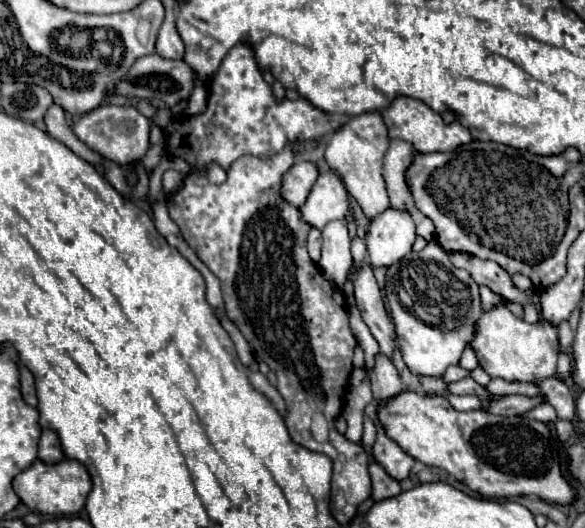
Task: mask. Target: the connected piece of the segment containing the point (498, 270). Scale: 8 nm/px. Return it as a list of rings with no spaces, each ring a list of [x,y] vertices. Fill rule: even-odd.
[[[450,253],[450,261],[452,261],[454,267],[466,269],[478,285],[490,287],[492,291],[500,293],[502,297],[506,297],[512,303],[520,303],[520,305],[526,305],[528,301],[530,303],[538,303],[538,295],[532,289],[530,289],[530,295],[518,291],[512,285],[510,275],[498,263],[494,263],[494,261],[478,259],[478,257],[466,255],[466,253]]]

